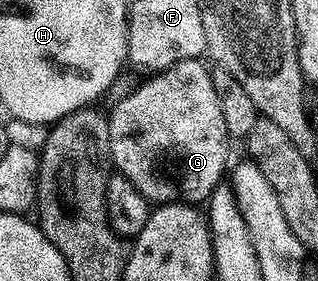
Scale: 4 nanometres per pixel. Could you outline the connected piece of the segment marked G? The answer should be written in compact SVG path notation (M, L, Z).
M190 58L173 64L168 70L152 73L148 82L136 85L130 94L118 99L109 113L110 161L115 161L114 169L130 180L137 192L147 197L148 203L203 204L208 201L216 186L224 181L228 169L229 135L225 128L225 116L221 116L217 88L213 88L211 70L201 63L199 58Z

